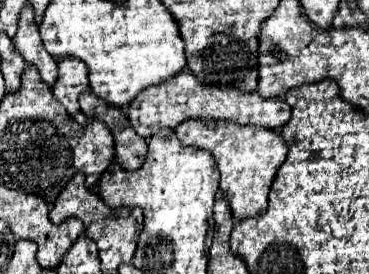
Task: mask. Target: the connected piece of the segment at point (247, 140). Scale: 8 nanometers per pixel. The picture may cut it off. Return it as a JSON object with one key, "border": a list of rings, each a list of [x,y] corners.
{"border":[[[185,119],[175,133],[183,145],[205,149],[215,157],[221,171],[221,195],[231,205],[235,221],[261,217],[267,211],[267,193],[287,155],[287,143],[279,131],[239,127],[237,123],[203,123],[203,119]]]}

